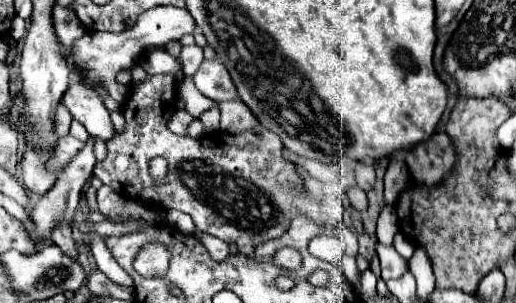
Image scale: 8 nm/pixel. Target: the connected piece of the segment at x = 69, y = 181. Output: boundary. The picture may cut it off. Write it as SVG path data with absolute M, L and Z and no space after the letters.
M89 139L83 147L83 151L65 167L65 171L61 173L61 177L57 179L57 183L53 185L53 189L49 193L45 193L41 199L35 201L33 205L33 211L31 211L31 219L33 219L33 225L31 225L31 233L35 229L35 235L33 239L41 241L41 239L51 239L51 229L59 223L59 221L69 221L73 223L73 213L75 213L75 207L77 207L77 201L79 201L79 193L81 193L81 187L85 183L85 179L93 173L93 165L95 165L95 155L93 155L93 139Z

